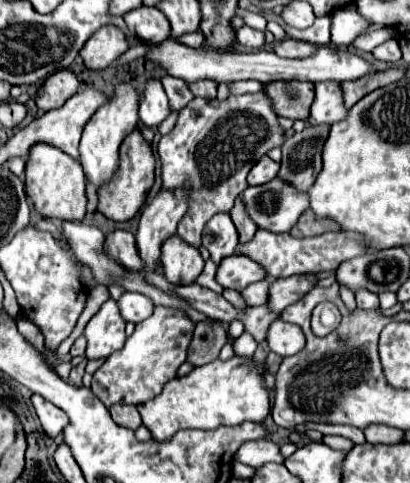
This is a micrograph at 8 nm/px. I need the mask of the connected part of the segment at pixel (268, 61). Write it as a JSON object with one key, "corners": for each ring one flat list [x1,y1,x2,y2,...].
{"corners":[[169,38,161,42,159,46,153,46,153,50,147,54,149,60,161,64,167,68,171,76,183,78,185,82,195,82,203,78,211,78,217,82,235,82,235,80,259,80,263,84,277,82,277,80,305,80,305,82,321,82,321,80,333,80,333,82,347,82,347,80,357,80,363,78,365,74,377,72,373,64,369,64,365,58,349,51,335,50,331,46,319,46,317,52,311,58,301,58,301,60,287,60,279,58,273,52,259,50,251,54,227,54,227,52,207,52,207,50,195,50,185,44,179,44,177,40]]}

